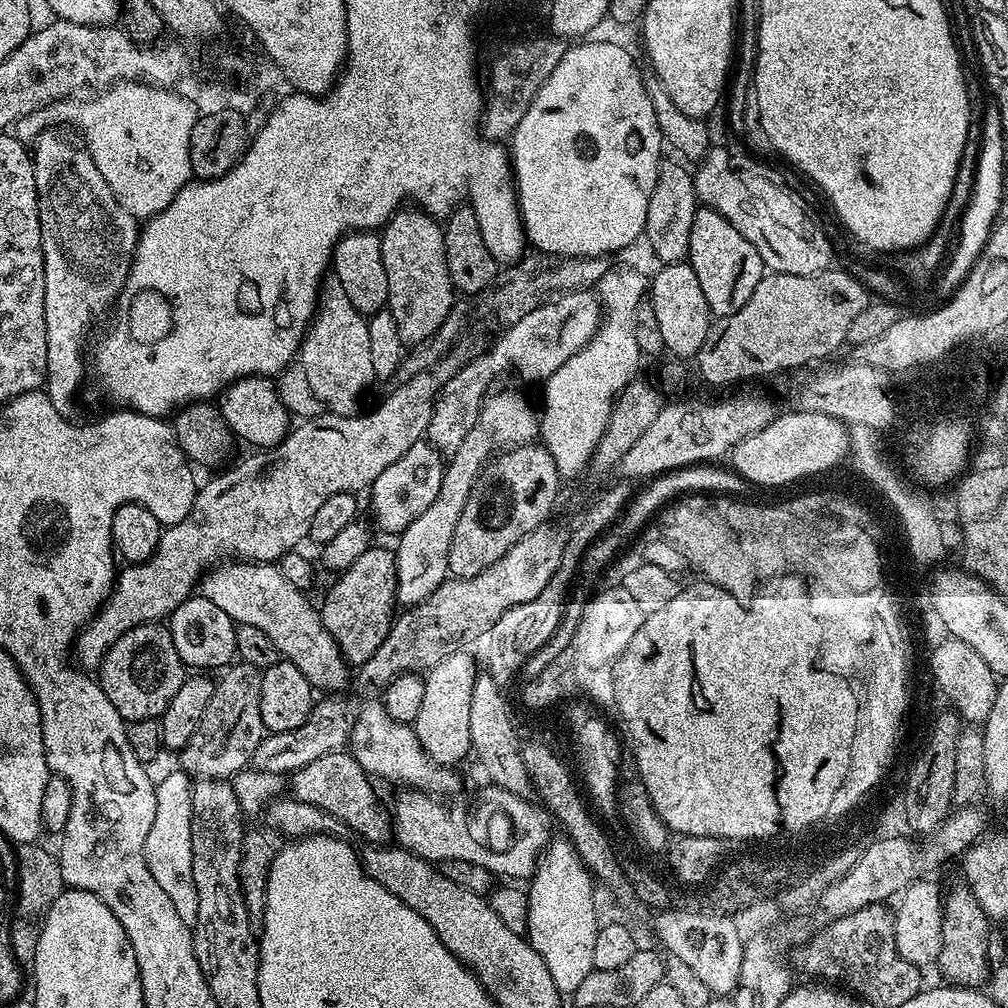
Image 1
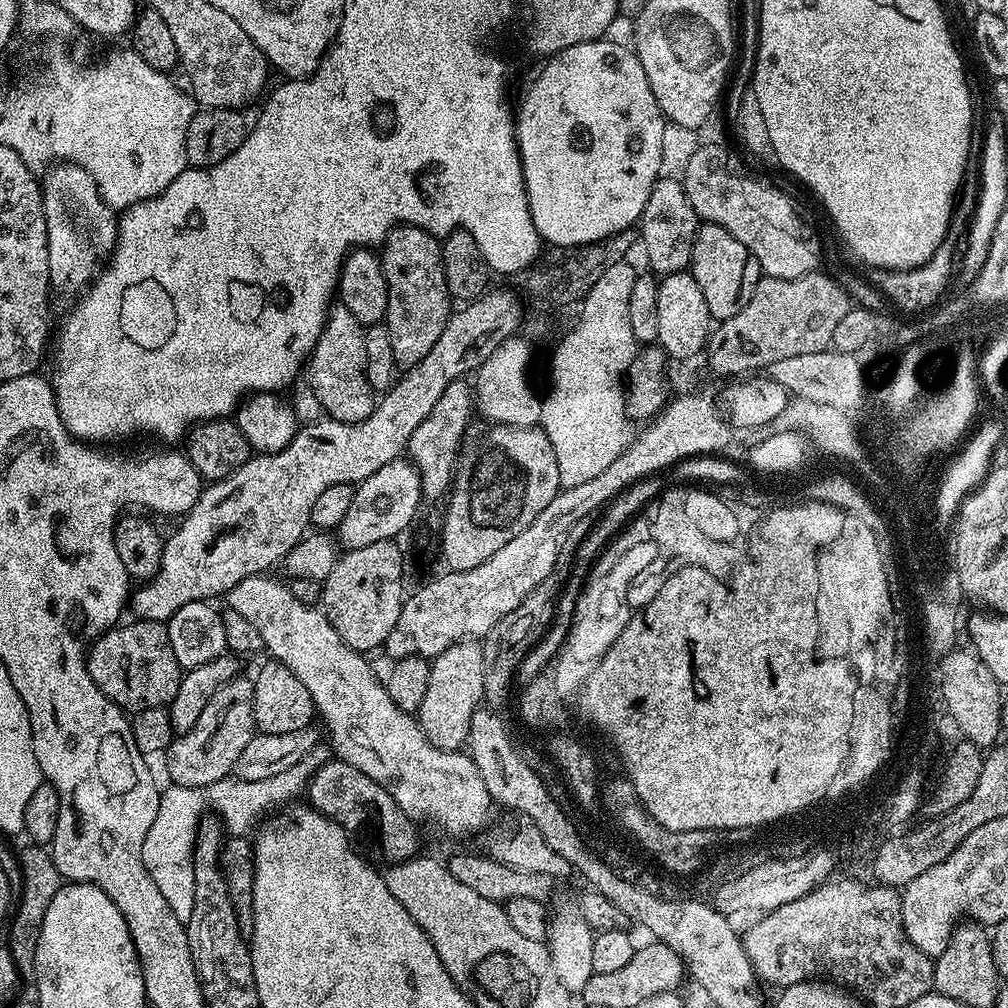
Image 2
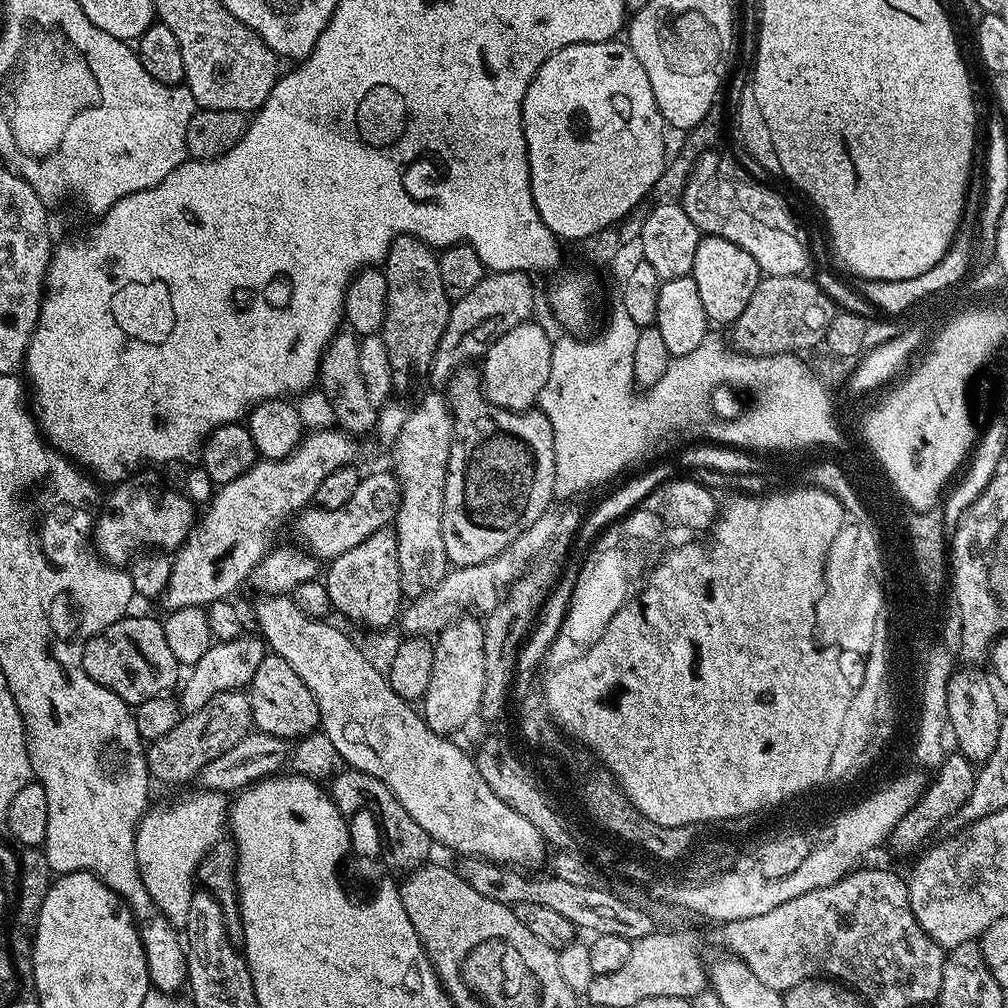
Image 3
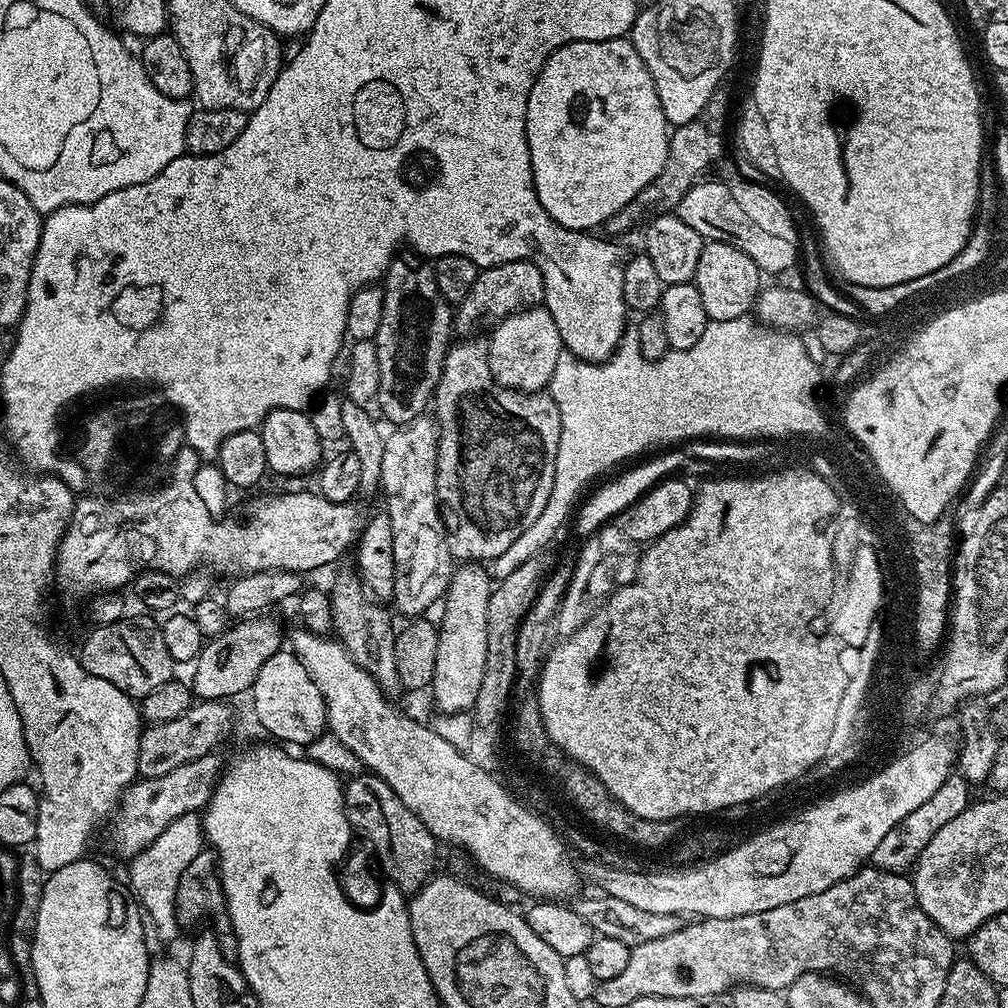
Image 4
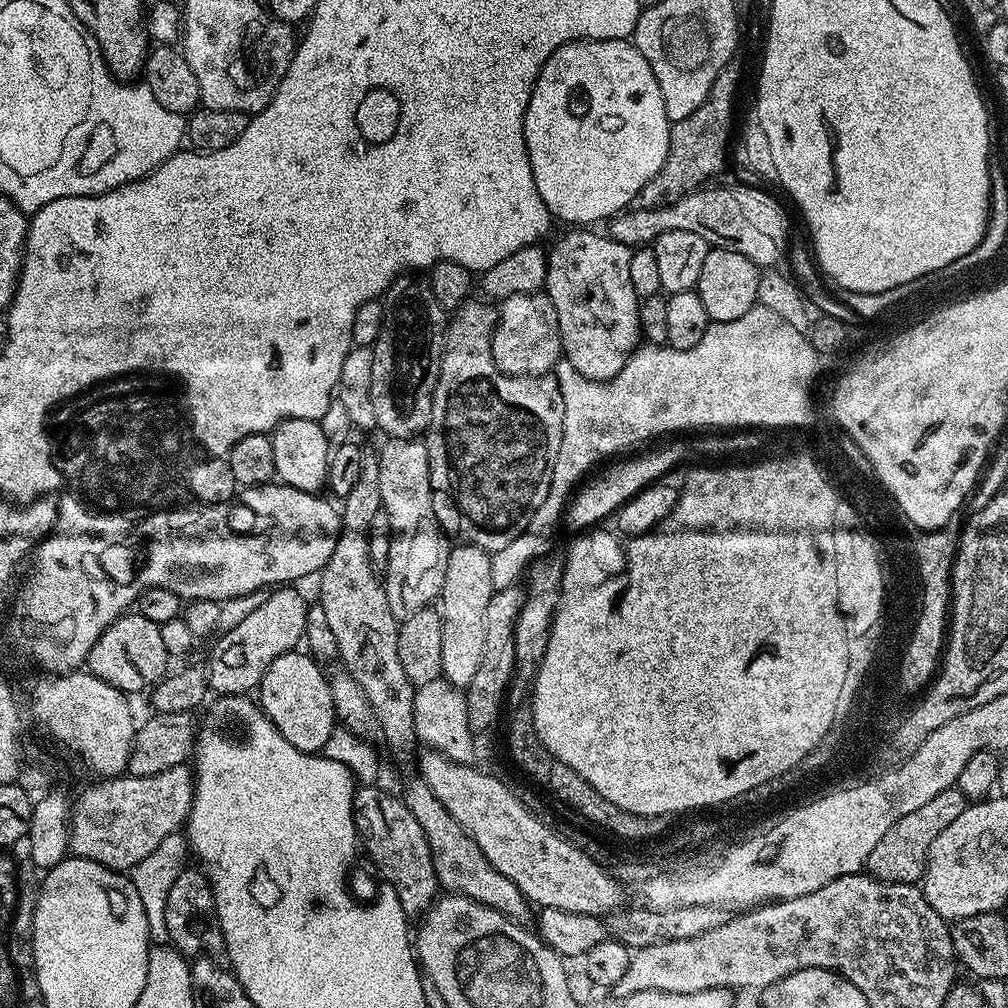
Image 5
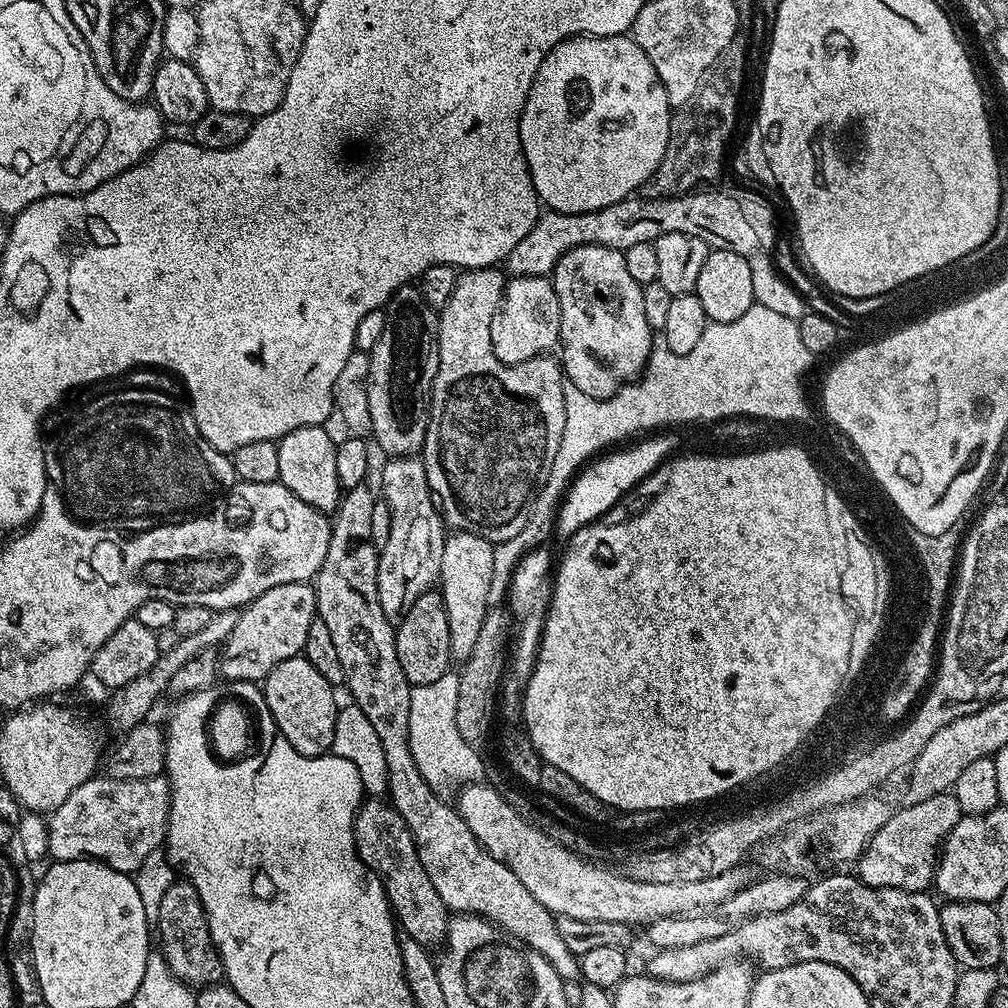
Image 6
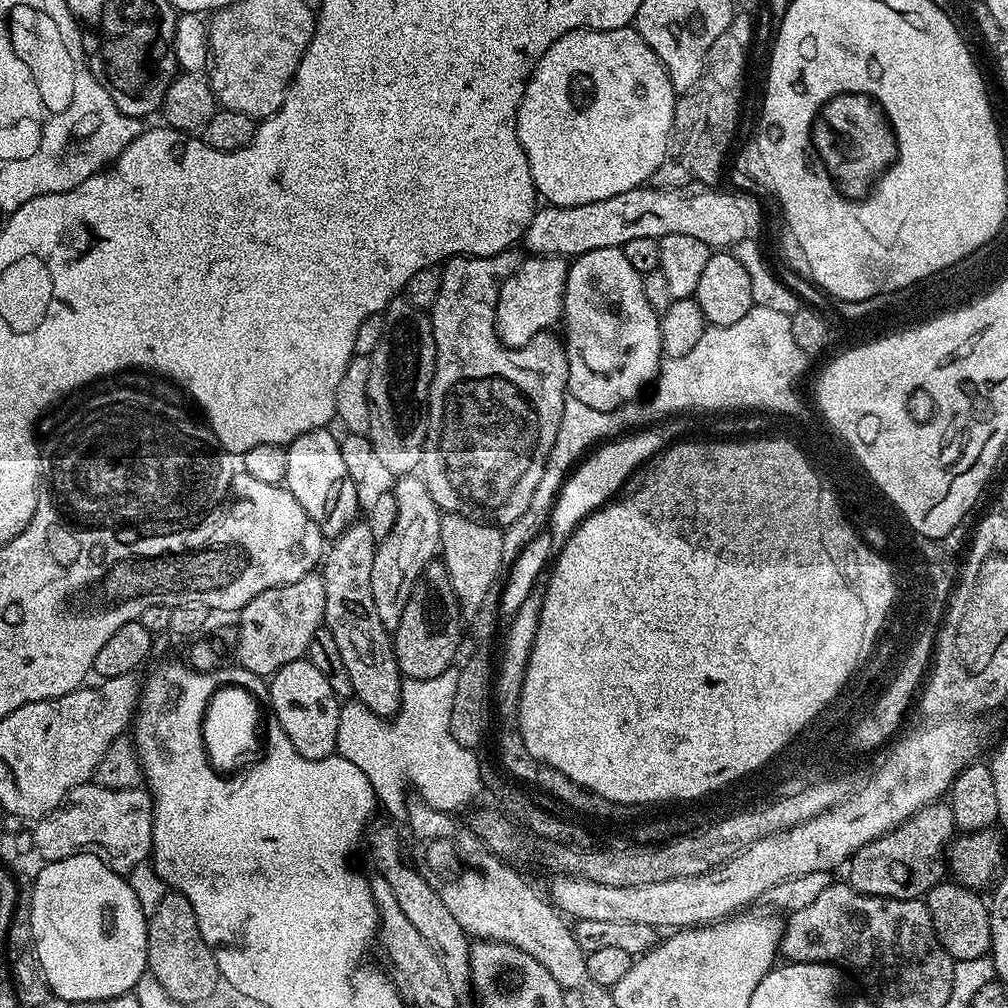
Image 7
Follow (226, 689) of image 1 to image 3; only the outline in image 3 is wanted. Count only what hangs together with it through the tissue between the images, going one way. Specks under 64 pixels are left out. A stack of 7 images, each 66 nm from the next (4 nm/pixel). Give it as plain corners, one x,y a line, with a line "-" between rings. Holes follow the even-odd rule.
243,691
218,694
210,698
210,702
202,706
202,710
187,713
168,734
147,745
148,771
155,779
157,776
168,784
195,781
201,770
214,762
214,758
238,746
238,742
242,742
242,738
248,735
252,727
252,707

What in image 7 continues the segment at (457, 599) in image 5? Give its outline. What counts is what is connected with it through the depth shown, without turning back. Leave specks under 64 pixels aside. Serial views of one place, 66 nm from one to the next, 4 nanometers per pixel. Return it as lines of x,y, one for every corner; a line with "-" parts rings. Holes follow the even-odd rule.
446,512
440,517
440,552
442,563
450,574
450,586
454,586
454,594
460,603
460,611
465,617
471,618
486,594
490,585
501,579
500,567
505,567
502,558
502,542
504,533
497,525
479,520
471,516
461,516
459,512

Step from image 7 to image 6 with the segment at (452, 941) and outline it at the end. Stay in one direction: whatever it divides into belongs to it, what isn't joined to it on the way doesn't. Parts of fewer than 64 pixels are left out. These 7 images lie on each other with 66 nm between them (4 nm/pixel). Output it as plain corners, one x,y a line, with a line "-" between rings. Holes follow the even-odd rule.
368,798
357,810
356,824
352,829
360,863
383,884
388,901
392,903
394,919
403,935
425,946
443,945
444,937
448,934
450,909
439,897
419,861
412,830
403,821
402,814
387,799

